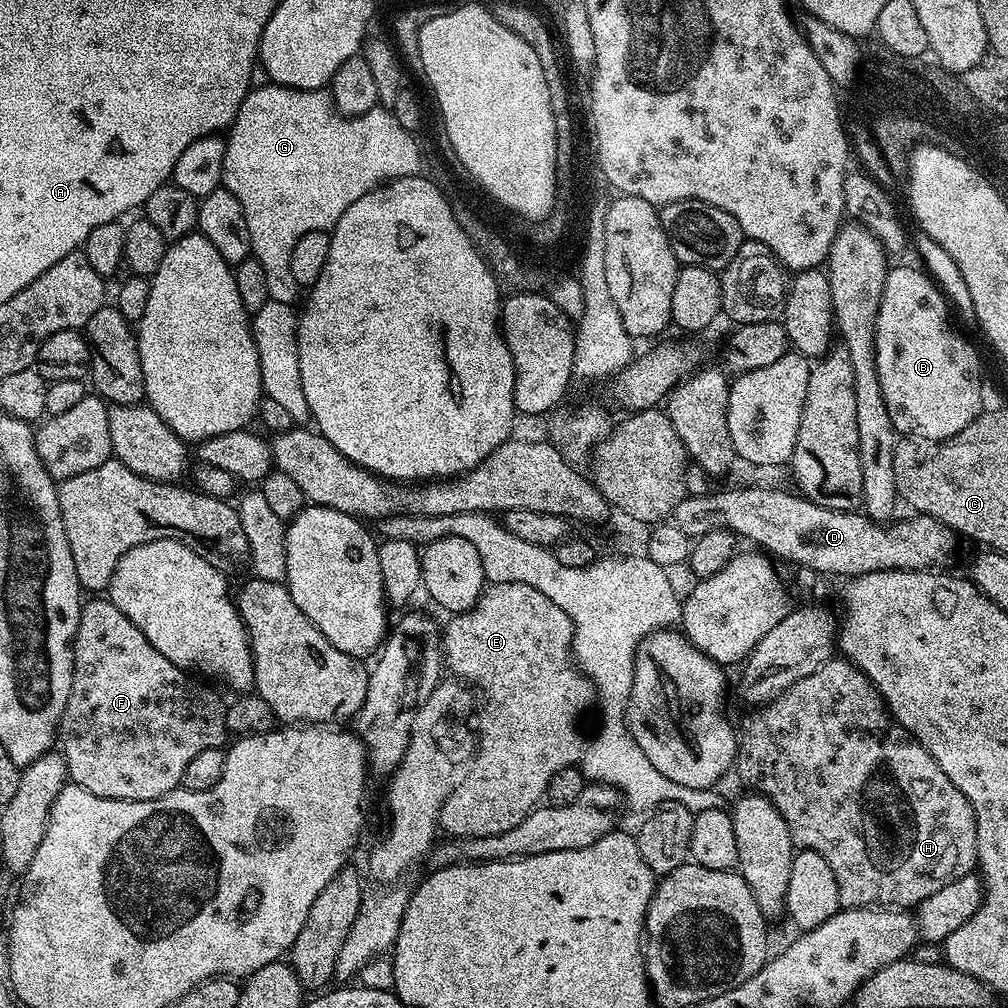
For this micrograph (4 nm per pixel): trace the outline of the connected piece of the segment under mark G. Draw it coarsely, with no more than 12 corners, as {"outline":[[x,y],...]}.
{"outline":[[264,82],[226,132],[269,300],[362,194],[421,175],[383,106]]}

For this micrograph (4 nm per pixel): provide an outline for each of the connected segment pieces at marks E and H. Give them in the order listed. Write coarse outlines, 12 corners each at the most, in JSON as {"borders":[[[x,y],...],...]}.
{"borders":[[[489,583],[442,628],[485,700],[440,807],[490,838],[583,761],[596,687],[542,590]],[[827,660],[757,707],[734,772],[841,909],[977,867],[966,794]]]}

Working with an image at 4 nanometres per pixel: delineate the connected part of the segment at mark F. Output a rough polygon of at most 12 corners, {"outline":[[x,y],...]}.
{"outline":[[107,598],[81,607],[58,748],[111,800],[183,785],[225,701]]}

